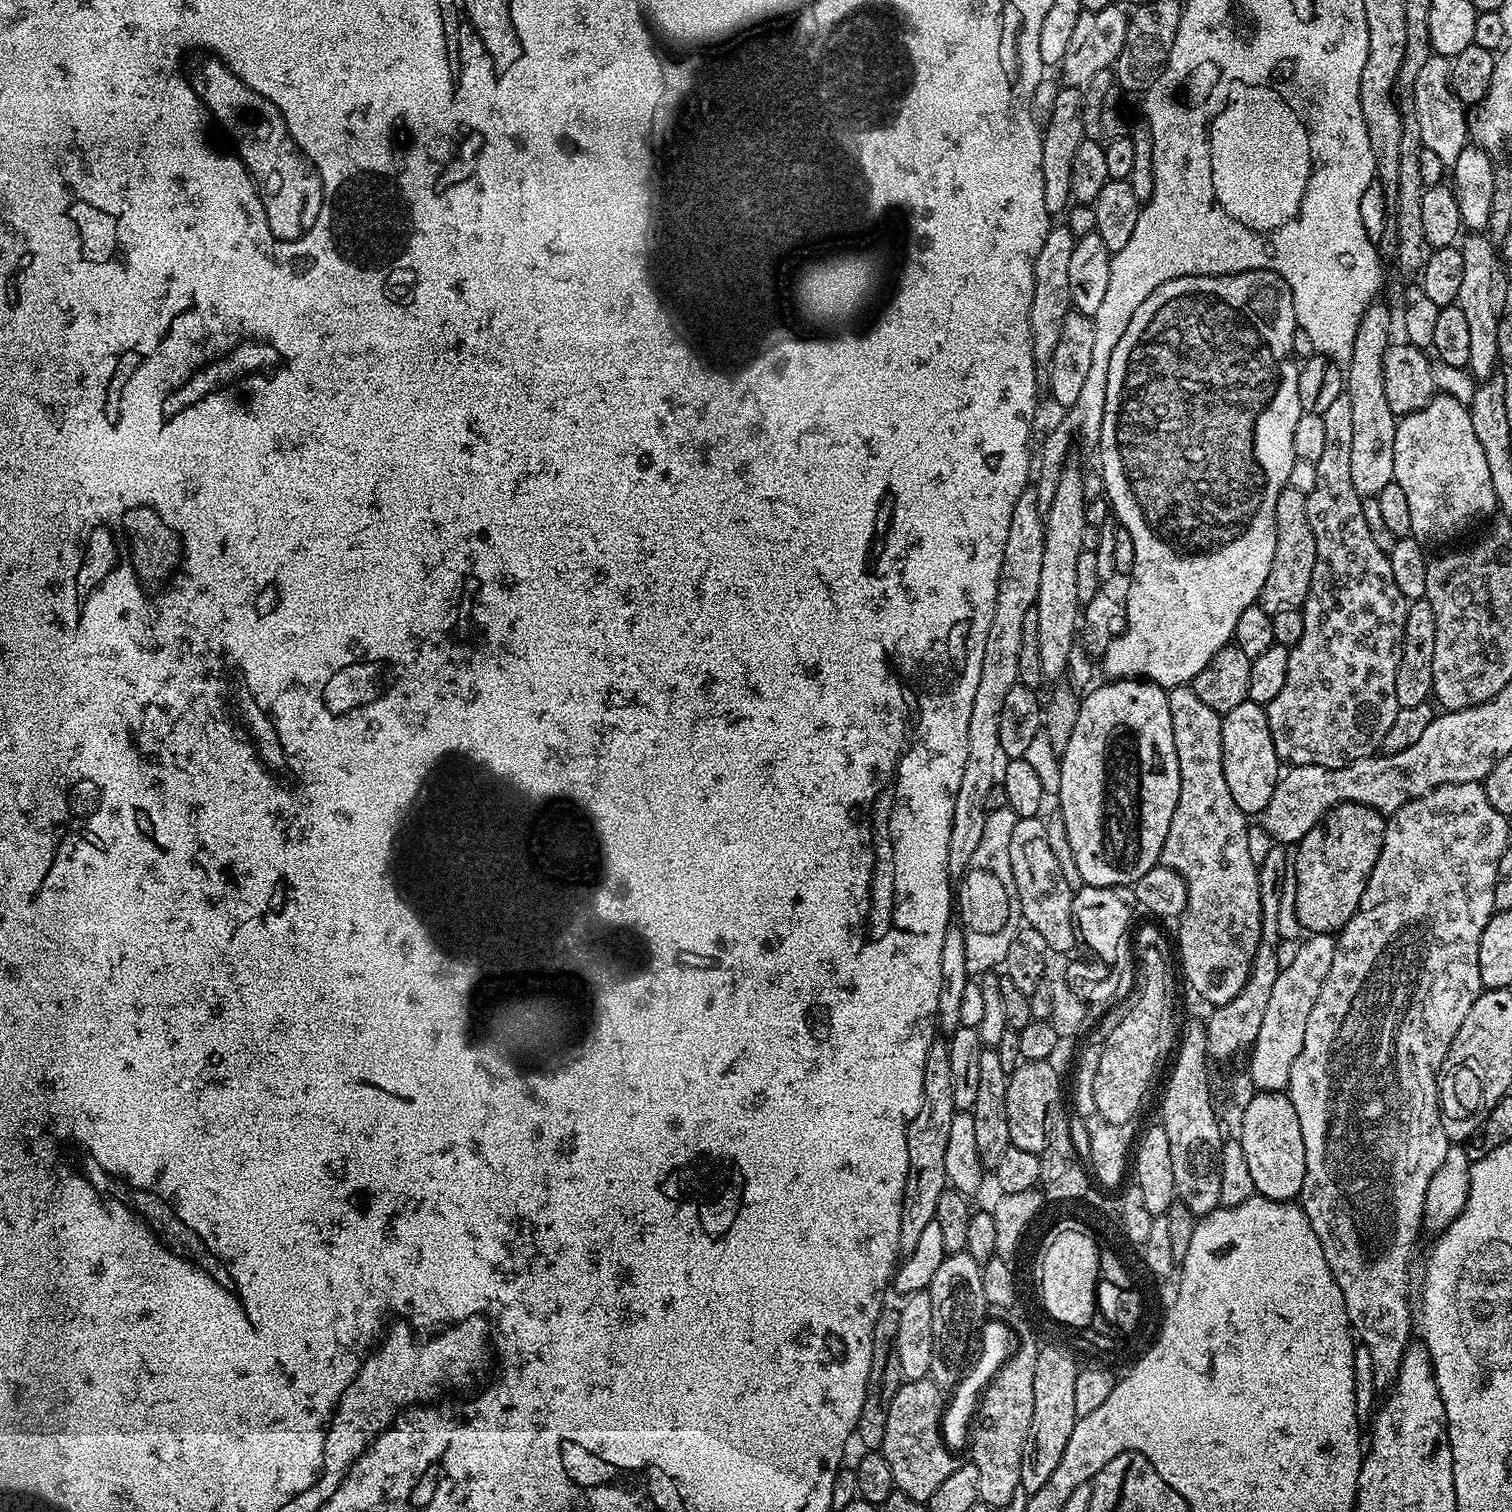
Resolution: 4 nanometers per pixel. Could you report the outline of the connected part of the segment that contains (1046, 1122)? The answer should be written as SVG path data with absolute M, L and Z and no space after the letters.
M1048 1060L1021 1063L1008 1077L1006 1086L1006 1118L1010 1122L1010 1145L1018 1150L1041 1153L1054 1134L1054 1122L1062 1115L1060 1108L1060 1076Z

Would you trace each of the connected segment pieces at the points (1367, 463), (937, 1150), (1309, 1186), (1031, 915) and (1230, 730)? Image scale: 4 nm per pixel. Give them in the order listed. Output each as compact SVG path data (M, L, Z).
M1373 302L1370 307L1364 312L1362 322L1358 326L1358 334L1354 340L1354 350L1352 356L1346 361L1346 394L1350 398L1350 406L1354 406L1353 421L1354 421L1354 442L1350 449L1350 482L1354 482L1354 490L1358 490L1358 494L1363 498L1366 496L1376 496L1382 490L1382 486L1393 483L1392 475L1394 474L1394 434L1396 433L1396 425L1398 418L1390 410L1390 402L1386 402L1386 390L1382 387L1382 358L1384 352L1388 349L1390 337L1388 331L1392 328L1392 312L1386 305L1381 302Z
M944 1038L933 1040L926 1054L926 1066L922 1070L922 1106L908 1127L906 1154L908 1169L902 1198L902 1214L898 1226L900 1256L906 1257L914 1250L926 1226L936 1219L938 1198L949 1187L946 1174L946 1142L950 1139L950 1121L956 1113L954 1090L950 1075L950 1050Z
M1480 782L1443 784L1432 788L1418 798L1407 800L1397 812L1387 817L1378 862L1366 882L1358 910L1336 936L1334 963L1330 966L1330 974L1326 974L1326 982L1322 982L1322 994L1318 994L1314 1010L1310 1010L1302 1050L1298 1058L1294 1058L1294 1066L1290 1066L1286 1095L1292 1100L1294 1110L1298 1110L1302 1146L1306 1146L1306 1178L1302 1182L1298 1203L1304 1209L1306 1218L1310 1218L1310 1226L1314 1226L1314 1234L1318 1234L1318 1242L1322 1242L1322 1254L1326 1254L1326 1262L1330 1262L1330 1270L1342 1290L1352 1331L1359 1343L1370 1350L1370 1362L1374 1362L1374 1382L1380 1390L1396 1383L1404 1351L1413 1339L1414 1308L1408 1305L1408 1263L1412 1260L1412 1247L1422 1233L1426 1186L1430 1186L1430 1178L1434 1178L1438 1166L1442 1166L1450 1147L1440 1117L1440 1067L1444 1065L1450 1042L1454 1042L1454 1034L1458 1034L1458 1026L1462 1026L1466 1014L1470 1014L1470 1006L1474 1006L1482 991L1478 970L1478 942L1486 922L1490 922L1492 913L1496 911L1495 874L1499 859L1510 847L1508 824L1509 817L1498 814L1494 806L1490 806L1490 798L1486 798L1486 790Z
M1040 816L1018 818L1014 822L1014 830L1010 837L1010 870L1014 874L1014 886L1020 899L1020 915L1023 923L1029 928L1038 930L1038 934L1042 934L1049 953L1071 953L1072 947L1077 947L1078 944L1076 923L1072 920L1074 889L1070 886L1070 882L1066 882L1066 877L1058 866L1058 858L1054 858L1054 853L1050 851L1050 841L1046 839L1046 826Z
M1246 699L1242 706L1234 706L1234 710L1223 713L1222 770L1238 810L1242 810L1249 818L1264 813L1266 806L1270 806L1270 798L1274 798L1276 784L1282 775L1282 761L1274 750L1274 738L1270 738L1265 705Z

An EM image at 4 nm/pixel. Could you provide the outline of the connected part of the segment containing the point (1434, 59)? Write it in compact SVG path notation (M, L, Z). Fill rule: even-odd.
M1433 55L1422 66L1414 82L1412 103L1418 116L1419 129L1422 130L1423 147L1429 148L1440 163L1450 166L1458 162L1458 154L1470 143L1470 116L1466 105L1454 94L1452 89L1452 61L1446 56Z

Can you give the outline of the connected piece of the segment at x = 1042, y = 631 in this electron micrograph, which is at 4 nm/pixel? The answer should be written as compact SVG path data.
M1065 467L1060 473L1052 505L1043 517L1045 550L1042 553L1042 574L1038 581L1035 609L1038 614L1038 658L1042 661L1042 674L1048 682L1059 681L1067 673L1070 650L1078 642L1078 625L1082 620L1082 605L1077 591L1077 563L1078 556L1084 551L1082 530L1086 530L1088 525L1084 509L1085 473L1072 467Z

